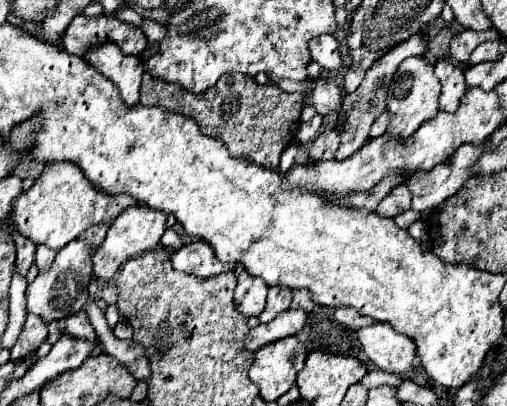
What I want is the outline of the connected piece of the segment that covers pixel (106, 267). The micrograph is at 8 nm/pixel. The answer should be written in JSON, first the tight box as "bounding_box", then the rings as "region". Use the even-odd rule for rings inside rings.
{"bounding_box":[94,204,168,282],"region":[[[142,204],[126,208],[112,222],[106,240],[102,242],[102,246],[94,254],[94,276],[96,276],[96,280],[100,280],[100,282],[112,280],[112,276],[120,270],[120,266],[126,260],[130,260],[130,258],[134,258],[134,256],[138,256],[138,254],[142,254],[146,250],[156,248],[156,244],[160,242],[162,234],[166,232],[166,218],[168,218],[166,212],[158,212],[158,210],[146,208]]]}

